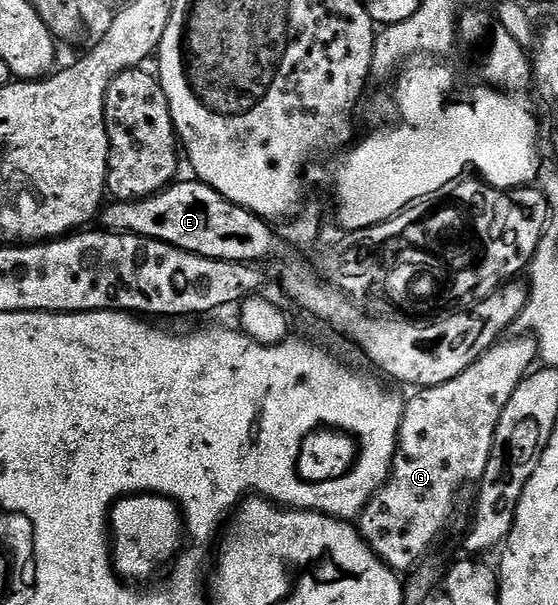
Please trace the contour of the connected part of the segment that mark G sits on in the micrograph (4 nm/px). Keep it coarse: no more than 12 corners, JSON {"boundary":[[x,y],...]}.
{"boundary":[[493,343],[404,403],[386,482],[358,516],[411,572],[484,475],[502,409],[538,359]]}

